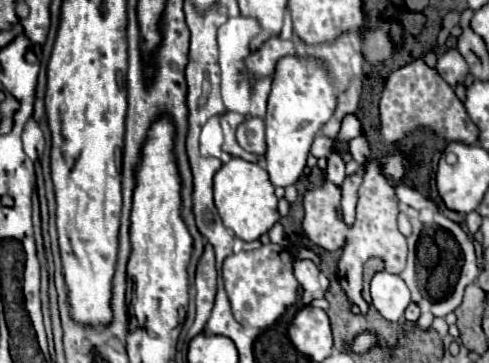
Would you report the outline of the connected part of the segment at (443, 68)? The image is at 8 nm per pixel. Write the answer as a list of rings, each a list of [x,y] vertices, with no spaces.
[[[448,49],[446,53],[442,53],[438,57],[438,63],[436,63],[436,69],[438,73],[454,87],[458,83],[462,83],[468,75],[468,65],[464,61],[464,57],[456,51],[456,49]]]

